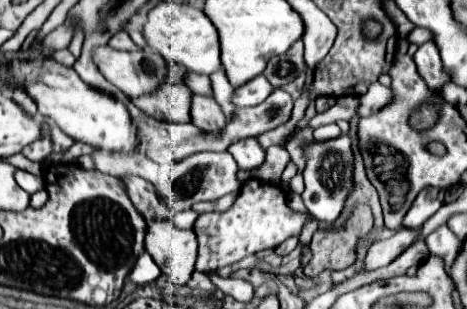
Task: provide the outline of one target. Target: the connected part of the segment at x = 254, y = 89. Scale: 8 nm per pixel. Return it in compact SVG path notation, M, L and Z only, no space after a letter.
M265 75L255 77L253 81L249 81L249 85L243 85L239 89L235 89L233 101L237 107L247 107L247 105L257 105L261 101L265 101L271 93L273 93L273 85L267 81Z

